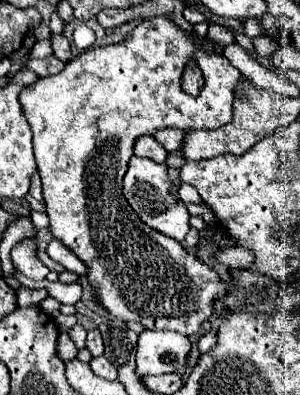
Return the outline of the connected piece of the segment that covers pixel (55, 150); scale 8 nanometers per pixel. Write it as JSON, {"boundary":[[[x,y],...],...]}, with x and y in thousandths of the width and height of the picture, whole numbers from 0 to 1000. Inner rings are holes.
{"boundary":[[[520,41],[473,51],[413,106],[293,122],[240,147],[207,182],[127,192],[107,218],[87,218],[67,233],[67,268],[113,339],[113,395],[140,451],[167,587],[300,678],[293,704],[320,719],[327,765],[400,810],[467,815],[493,835],[580,835],[640,851],[700,800],[713,754],[760,729],[700,673],[627,643],[600,613],[467,562],[460,542],[407,496],[407,451],[460,344],[560,319],[607,329],[713,329],[760,314],[773,304],[780,218],[793,197],[800,182],[747,137],[740,144],[737,137],[700,142],[633,86],[613,86],[560,46]],[[633,142],[653,147],[687,203],[660,243],[613,238],[600,223],[600,192]]]}

